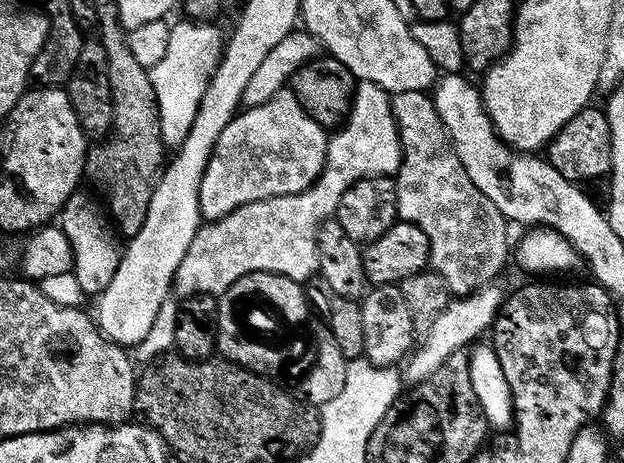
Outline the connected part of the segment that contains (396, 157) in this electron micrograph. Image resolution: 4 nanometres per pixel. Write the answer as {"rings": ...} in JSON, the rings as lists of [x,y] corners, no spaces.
{"rings":[[[360,81],[356,93],[352,96],[352,106],[348,118],[328,137],[328,158],[324,161],[324,170],[320,178],[305,189],[303,193],[287,193],[284,197],[258,199],[254,203],[246,203],[225,217],[216,221],[201,224],[194,235],[186,255],[182,255],[182,263],[178,263],[178,271],[174,282],[175,292],[181,298],[196,294],[219,295],[242,275],[247,273],[281,273],[301,283],[307,282],[317,272],[318,251],[316,250],[316,231],[320,222],[333,216],[346,191],[354,183],[364,177],[383,177],[395,175],[400,171],[400,130],[396,123],[396,115],[392,107],[392,98],[378,83]]]}

